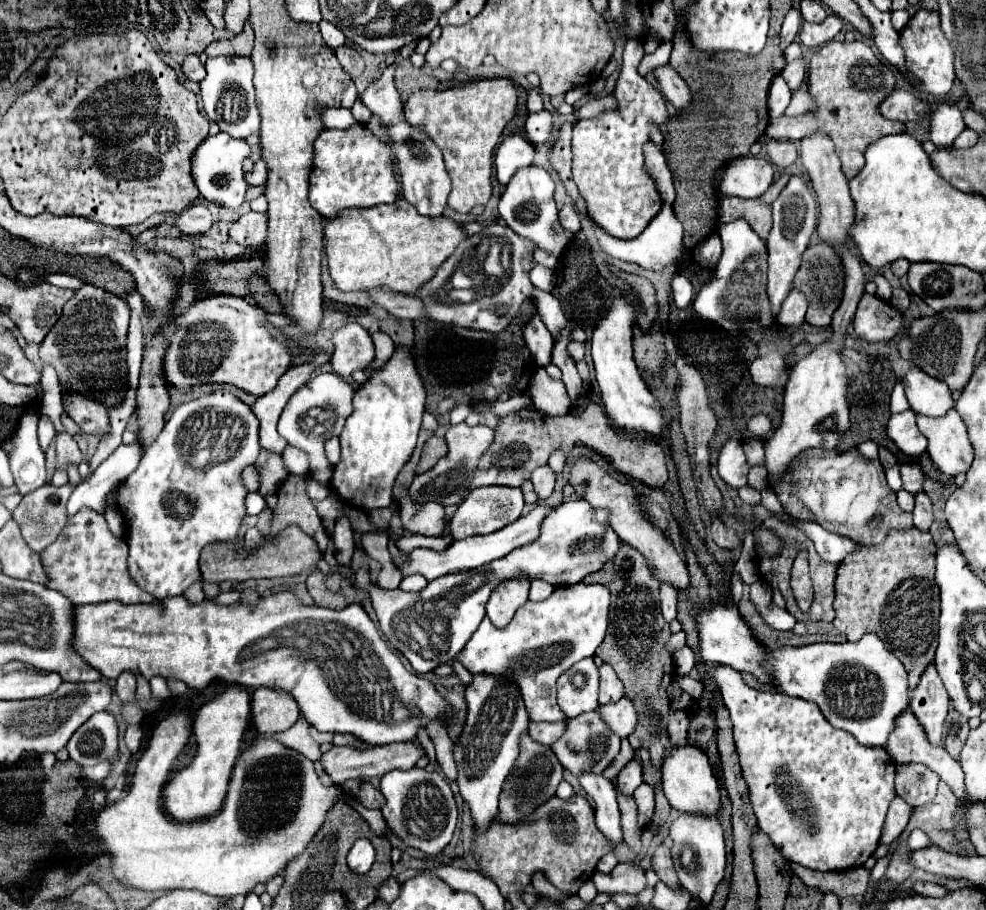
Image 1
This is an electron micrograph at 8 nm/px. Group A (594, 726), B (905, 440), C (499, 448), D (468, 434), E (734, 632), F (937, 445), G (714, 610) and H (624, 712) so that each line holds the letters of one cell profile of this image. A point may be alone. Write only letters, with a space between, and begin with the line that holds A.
A
B
C
D
E G
F
H

